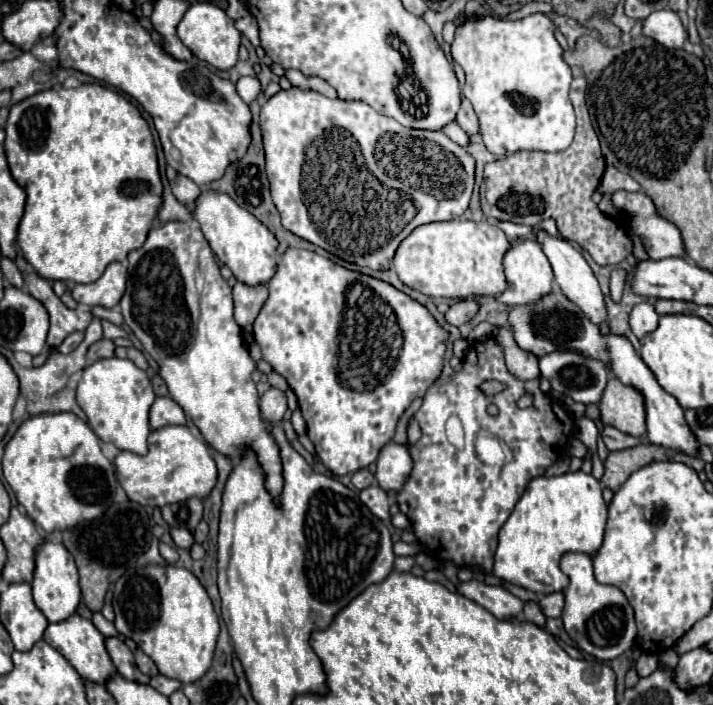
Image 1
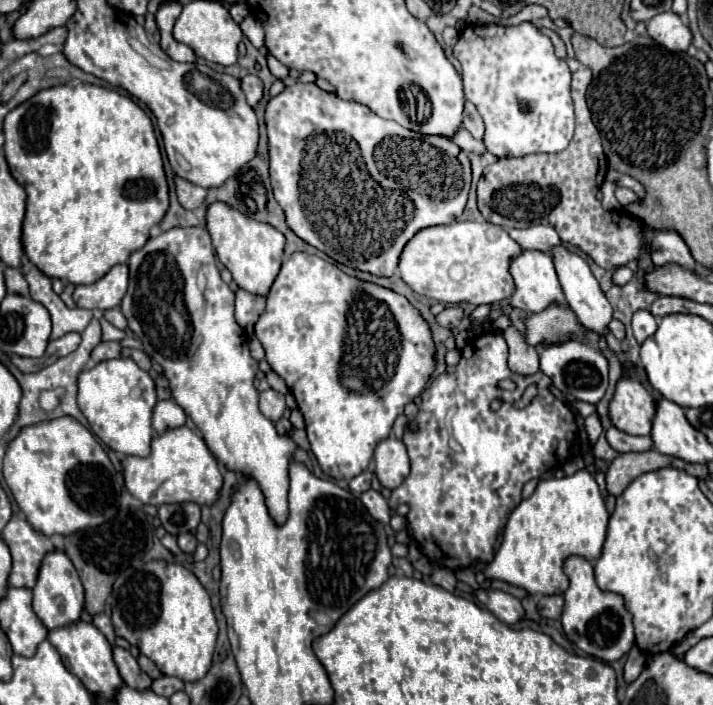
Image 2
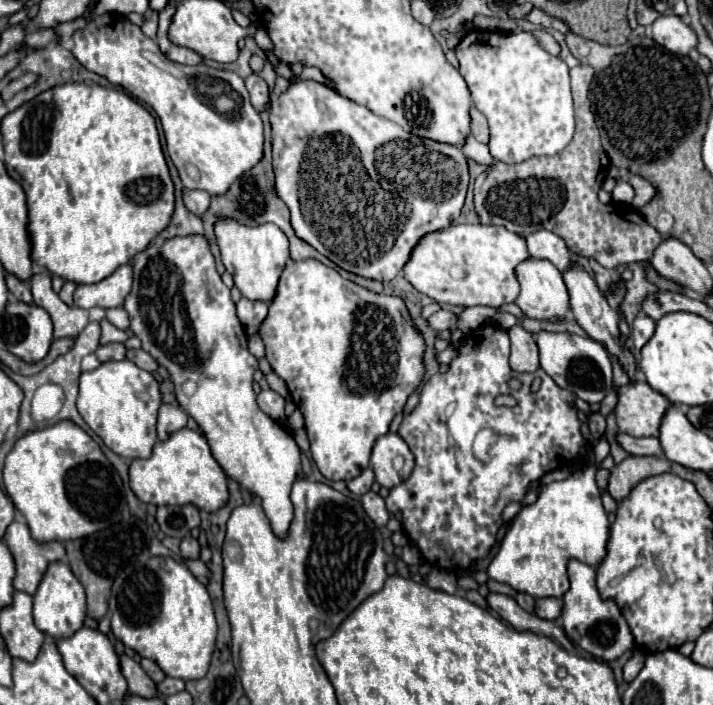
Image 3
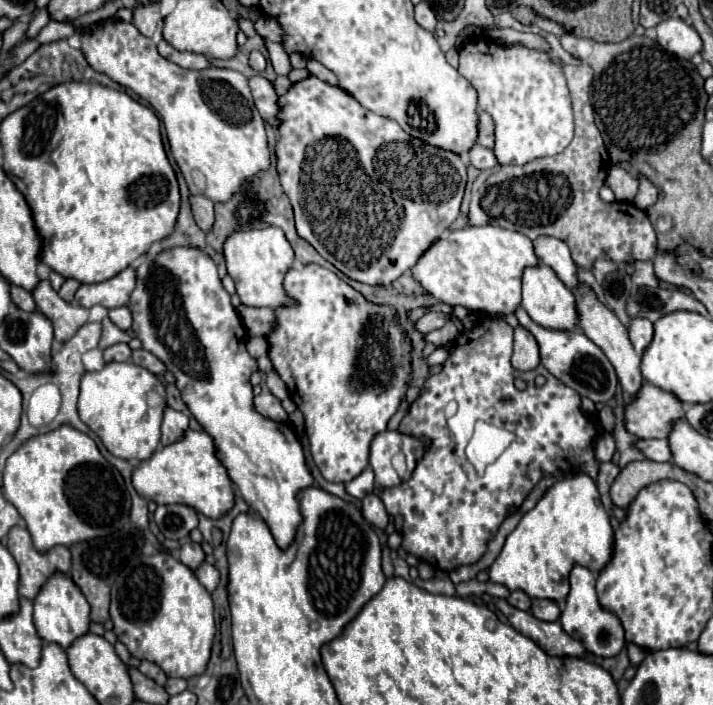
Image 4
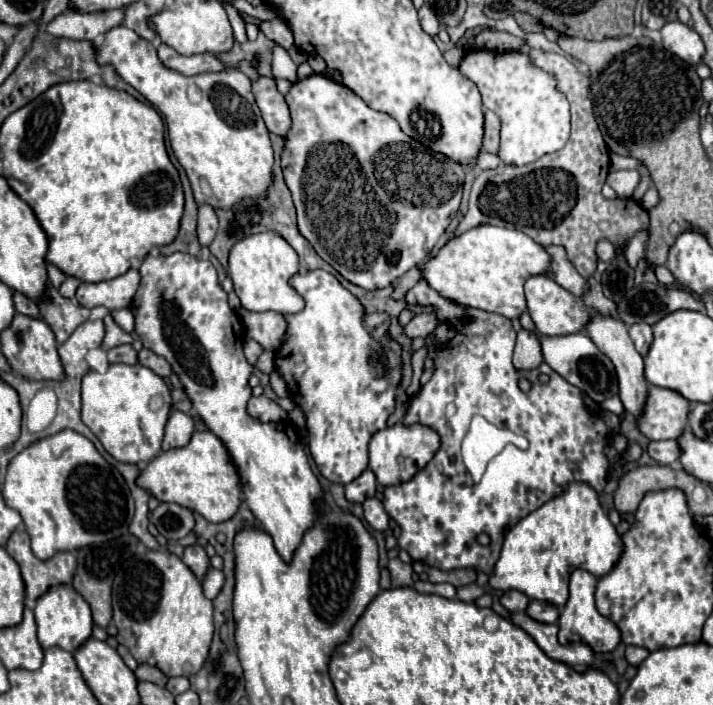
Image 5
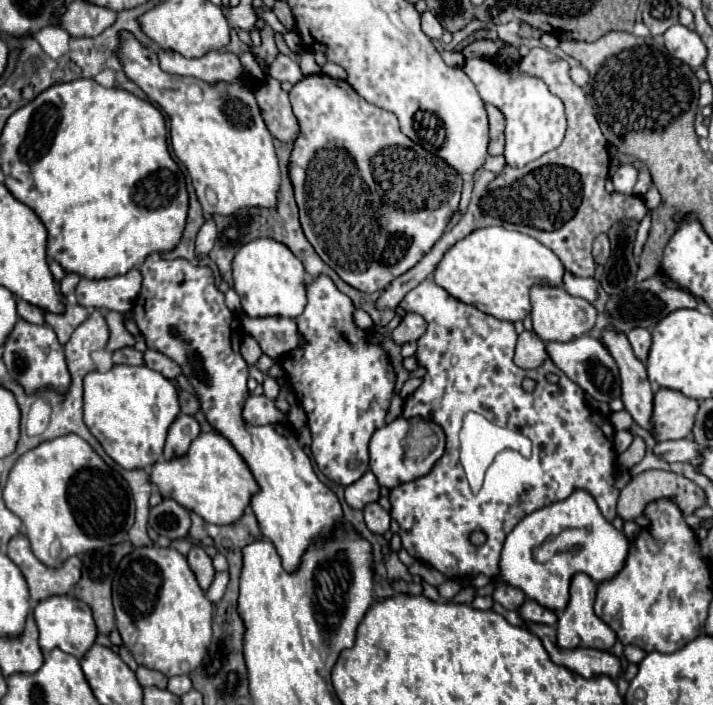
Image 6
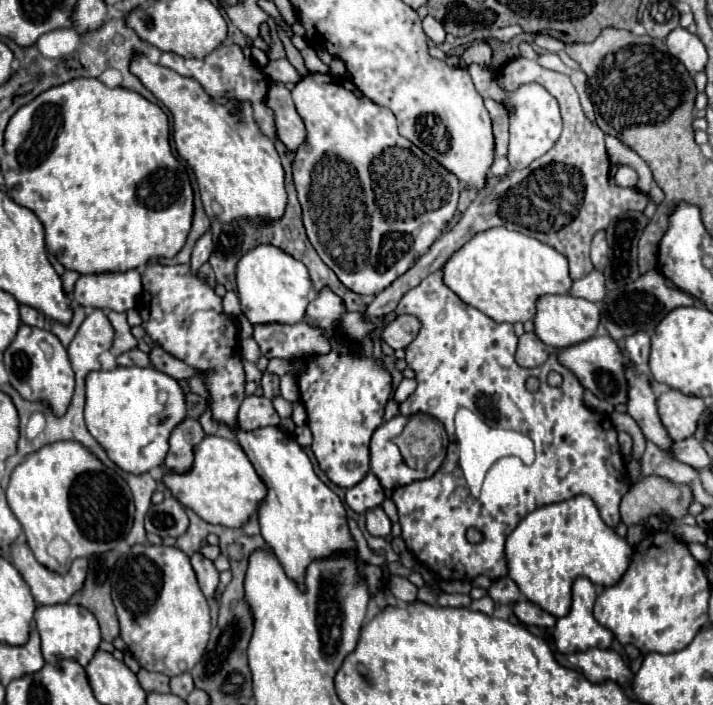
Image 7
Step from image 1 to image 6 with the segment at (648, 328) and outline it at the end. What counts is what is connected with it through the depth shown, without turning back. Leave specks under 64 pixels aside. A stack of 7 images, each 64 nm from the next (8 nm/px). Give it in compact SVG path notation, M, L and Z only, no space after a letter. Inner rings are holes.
M636 328L636 330L630 330L628 332L628 340L630 340L630 346L636 354L636 358L640 358L640 362L646 364L646 358L648 358L648 352L650 352L650 332L646 328Z

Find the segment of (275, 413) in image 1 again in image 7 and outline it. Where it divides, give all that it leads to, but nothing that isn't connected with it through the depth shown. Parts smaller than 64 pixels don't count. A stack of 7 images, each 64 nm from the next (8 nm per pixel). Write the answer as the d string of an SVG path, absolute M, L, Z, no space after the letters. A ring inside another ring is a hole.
M246 396L238 416L236 416L236 428L244 430L244 432L252 432L264 426L278 426L280 424L280 416L276 414L272 400L264 398L264 396Z

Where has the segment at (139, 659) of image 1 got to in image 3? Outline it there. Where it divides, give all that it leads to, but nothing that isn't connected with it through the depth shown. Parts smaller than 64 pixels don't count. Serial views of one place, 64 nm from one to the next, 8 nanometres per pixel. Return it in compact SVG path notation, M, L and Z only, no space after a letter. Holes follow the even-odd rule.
M144 658L144 660L140 662L140 666L142 666L142 670L144 670L154 682L162 682L162 680L166 678L166 674L164 674L164 672L156 666L156 662L152 662L152 660L146 660L146 658Z

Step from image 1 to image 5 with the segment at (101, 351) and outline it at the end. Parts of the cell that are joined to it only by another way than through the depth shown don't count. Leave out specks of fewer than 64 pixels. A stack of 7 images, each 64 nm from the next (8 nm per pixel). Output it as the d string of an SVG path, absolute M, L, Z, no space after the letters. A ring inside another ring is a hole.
M124 344L124 346L116 346L112 350L108 350L108 360L110 362L124 362L124 364L136 364L138 358L136 358L136 350L130 346L130 344Z

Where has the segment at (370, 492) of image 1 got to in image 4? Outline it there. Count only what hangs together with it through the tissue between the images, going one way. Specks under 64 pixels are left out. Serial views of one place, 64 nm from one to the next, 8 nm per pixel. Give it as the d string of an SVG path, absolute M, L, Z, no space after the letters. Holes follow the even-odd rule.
M368 494L364 500L362 500L362 514L364 518L376 526L376 528L386 528L388 526L388 514L386 514L386 508L382 504L382 500L376 496L376 494Z

